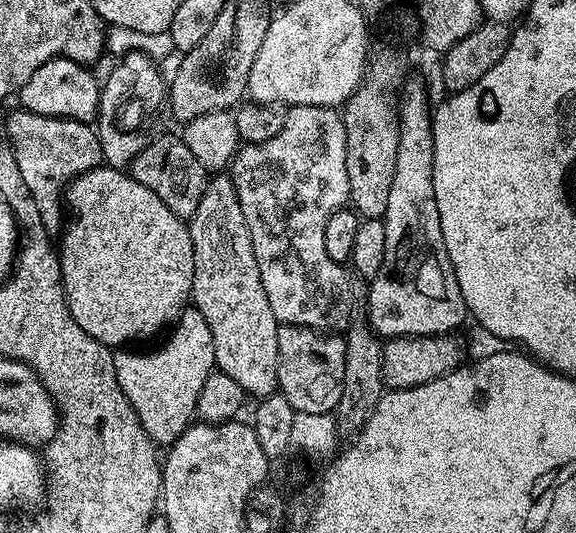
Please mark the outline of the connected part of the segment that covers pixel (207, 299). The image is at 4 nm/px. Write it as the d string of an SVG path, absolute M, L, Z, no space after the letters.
M216 174L207 181L205 192L198 202L191 219L187 221L190 242L194 246L194 282L191 303L206 318L210 334L214 334L214 358L216 368L230 374L238 386L252 398L263 398L277 391L278 382L278 330L280 324L270 310L270 298L262 286L262 274L258 274L258 262L254 246L250 242L250 230L246 218L242 218L242 206L234 190L231 175Z

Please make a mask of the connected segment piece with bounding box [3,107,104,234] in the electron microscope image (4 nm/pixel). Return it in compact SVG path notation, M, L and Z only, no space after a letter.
M17 107L15 111L9 114L3 135L12 148L14 162L18 162L22 182L38 206L38 214L42 214L46 230L49 234L59 233L66 220L66 208L62 203L66 186L76 176L104 164L98 134L92 124L34 114L22 107Z

